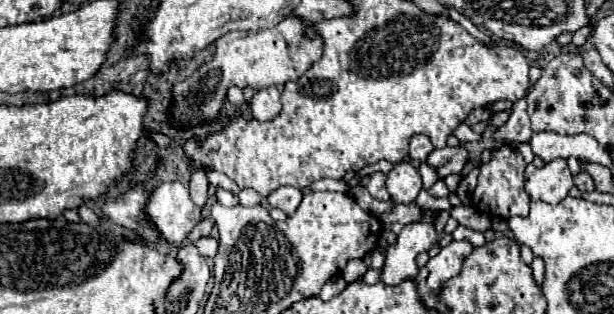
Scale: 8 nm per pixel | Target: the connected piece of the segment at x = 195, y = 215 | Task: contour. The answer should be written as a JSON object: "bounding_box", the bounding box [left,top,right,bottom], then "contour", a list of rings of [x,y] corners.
{"bounding_box":[145,182,201,244],"contour":[[[181,182],[157,186],[149,196],[145,214],[169,244],[181,244],[201,220],[201,208],[193,204],[187,186]]]}

